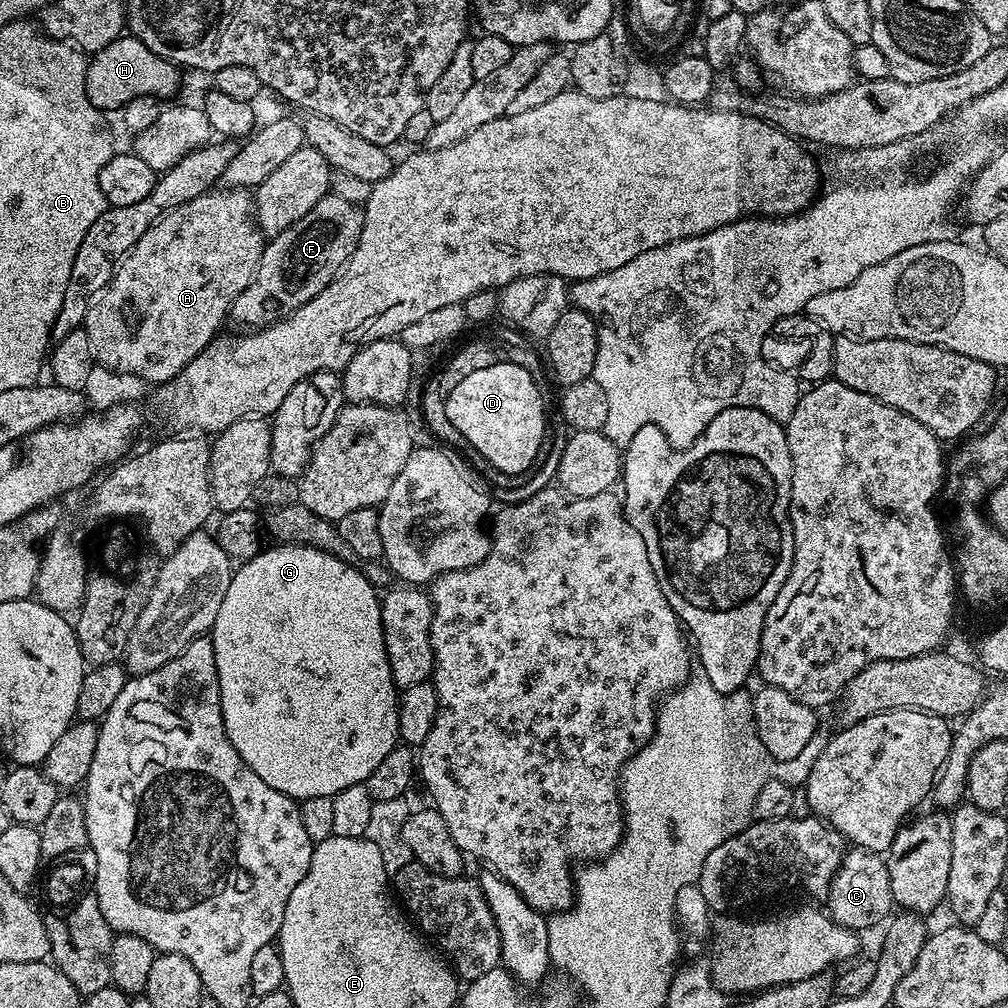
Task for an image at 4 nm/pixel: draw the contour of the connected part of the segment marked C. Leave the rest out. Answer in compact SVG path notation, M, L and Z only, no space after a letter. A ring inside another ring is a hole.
M849 847L841 855L839 865L832 873L826 903L827 916L843 928L861 930L872 928L875 924L883 925L893 911L891 908L894 908L887 859L868 848Z

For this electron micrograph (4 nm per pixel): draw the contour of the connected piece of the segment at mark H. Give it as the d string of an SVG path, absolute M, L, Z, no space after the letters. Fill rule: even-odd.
M121 34L110 46L98 50L88 60L86 74L86 98L101 113L108 114L115 110L123 110L134 98L154 96L165 98L176 92L180 84L181 73L177 65L170 60L163 60L154 50L150 50L141 40L131 34Z

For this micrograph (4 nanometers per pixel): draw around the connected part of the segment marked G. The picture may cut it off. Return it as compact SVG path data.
M276 544L271 547L265 547L252 560L243 561L233 571L230 590L226 590L226 598L222 598L222 606L218 609L218 618L214 618L210 635L218 670L222 722L242 762L246 762L246 766L250 766L250 770L254 770L254 774L258 774L258 778L266 782L266 786L274 786L274 790L297 802L306 798L334 797L346 790L346 786L367 782L370 774L374 774L378 762L382 762L382 758L386 758L390 750L397 748L400 740L396 709L398 689L390 674L390 662L386 658L380 617L381 597L378 589L367 580L355 563L335 557L334 554L326 554L322 550L314 550L310 546Z

